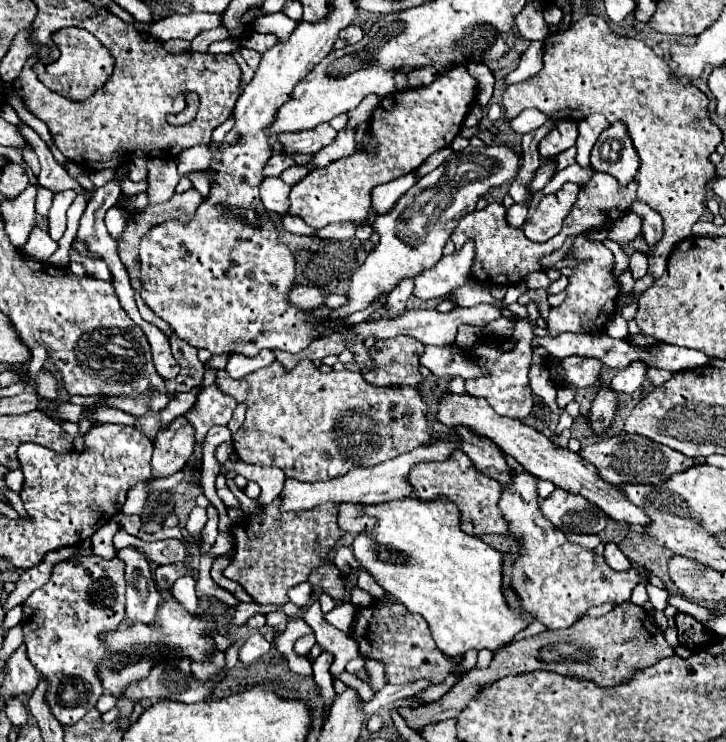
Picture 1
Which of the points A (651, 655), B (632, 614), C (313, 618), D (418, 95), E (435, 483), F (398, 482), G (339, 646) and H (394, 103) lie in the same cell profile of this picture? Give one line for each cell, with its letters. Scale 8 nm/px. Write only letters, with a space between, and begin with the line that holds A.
A B
C G
D H
E
F

